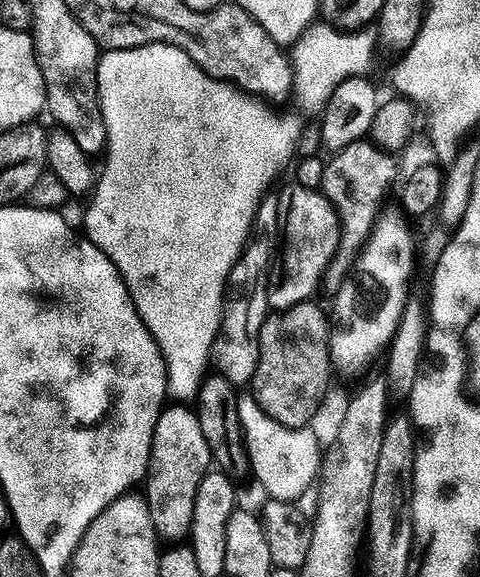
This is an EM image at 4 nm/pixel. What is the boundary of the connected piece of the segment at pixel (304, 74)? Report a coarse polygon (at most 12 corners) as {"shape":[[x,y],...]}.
{"shape":[[315,22],[288,52],[292,96],[324,106],[376,49],[370,30]]}

